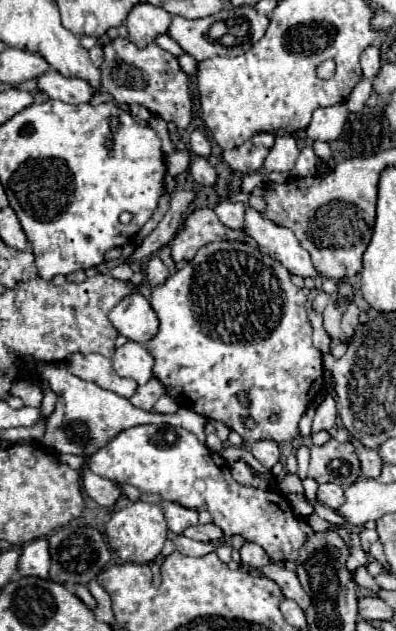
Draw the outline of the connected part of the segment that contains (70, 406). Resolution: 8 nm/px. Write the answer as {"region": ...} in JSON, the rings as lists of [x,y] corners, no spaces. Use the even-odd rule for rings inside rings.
{"region":[[[30,357],[30,363],[34,363],[34,369],[38,369],[38,375],[50,383],[52,391],[58,395],[58,403],[54,413],[46,421],[46,433],[42,439],[42,445],[54,453],[70,453],[70,455],[94,455],[102,447],[106,447],[108,441],[112,441],[118,433],[136,427],[136,425],[146,425],[146,423],[168,423],[174,427],[184,427],[192,431],[194,435],[202,437],[204,427],[208,419],[204,415],[198,415],[192,409],[178,409],[172,415],[156,413],[156,411],[144,411],[138,409],[130,403],[130,399],[116,395],[114,391],[106,391],[98,387],[96,383],[78,379],[76,375],[68,373],[62,363],[36,363]]]}

